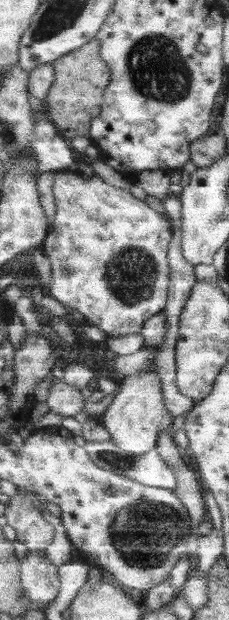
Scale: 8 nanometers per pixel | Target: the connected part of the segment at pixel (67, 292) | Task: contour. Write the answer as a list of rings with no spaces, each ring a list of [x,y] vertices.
[[[87,170],[59,171],[53,176],[52,192],[55,198],[56,214],[55,220],[50,225],[47,238],[44,240],[44,254],[50,259],[52,271],[52,283],[46,288],[47,294],[59,301],[68,310],[71,308],[81,313],[85,320],[92,326],[102,329],[107,336],[125,336],[125,334],[138,334],[143,331],[143,327],[151,317],[165,310],[170,292],[171,273],[170,267],[170,242],[174,238],[174,231],[165,213],[157,213],[147,202],[135,198],[129,189],[116,188],[114,185],[107,184],[96,174],[91,174]]]

